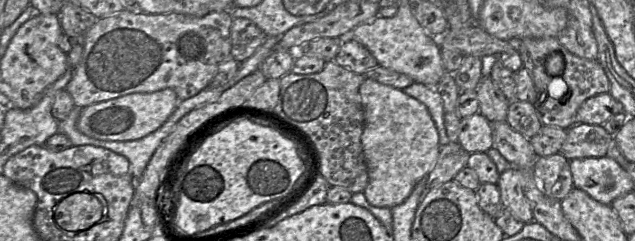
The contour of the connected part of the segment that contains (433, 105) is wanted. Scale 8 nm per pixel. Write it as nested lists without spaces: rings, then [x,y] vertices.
[[[413,83],[404,88],[403,92],[417,99],[427,107],[438,132],[439,145],[440,147],[446,145],[449,139],[444,125],[443,102],[437,92],[437,87],[429,87],[421,83]]]

